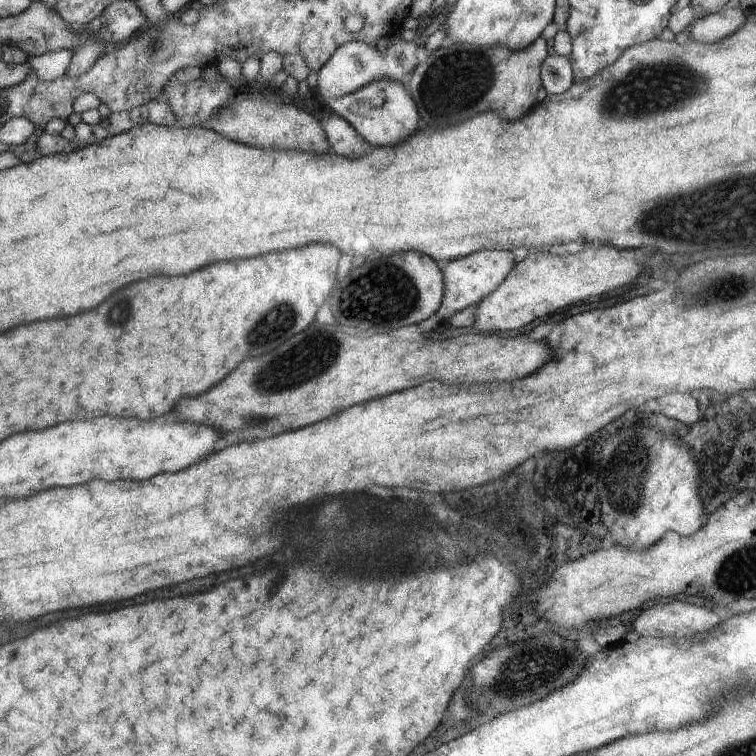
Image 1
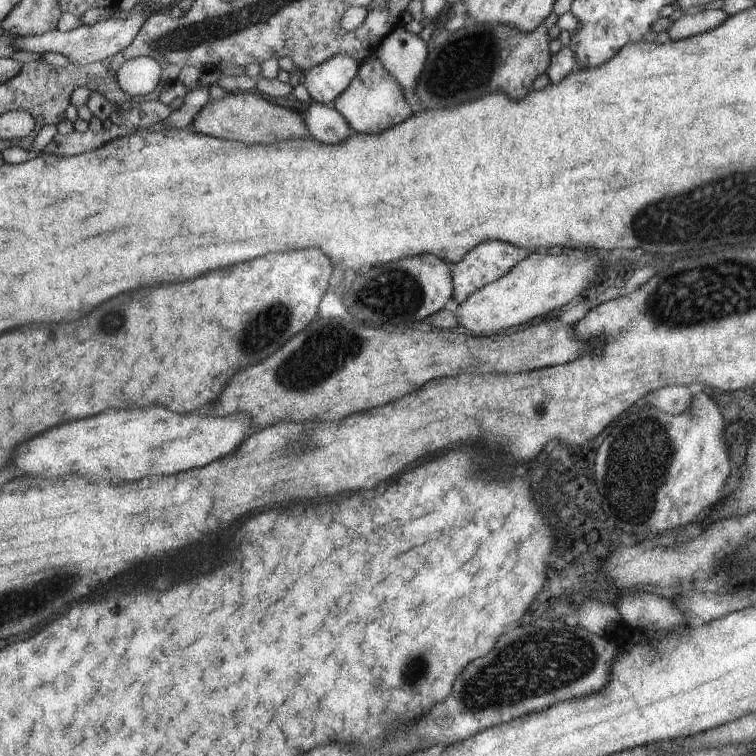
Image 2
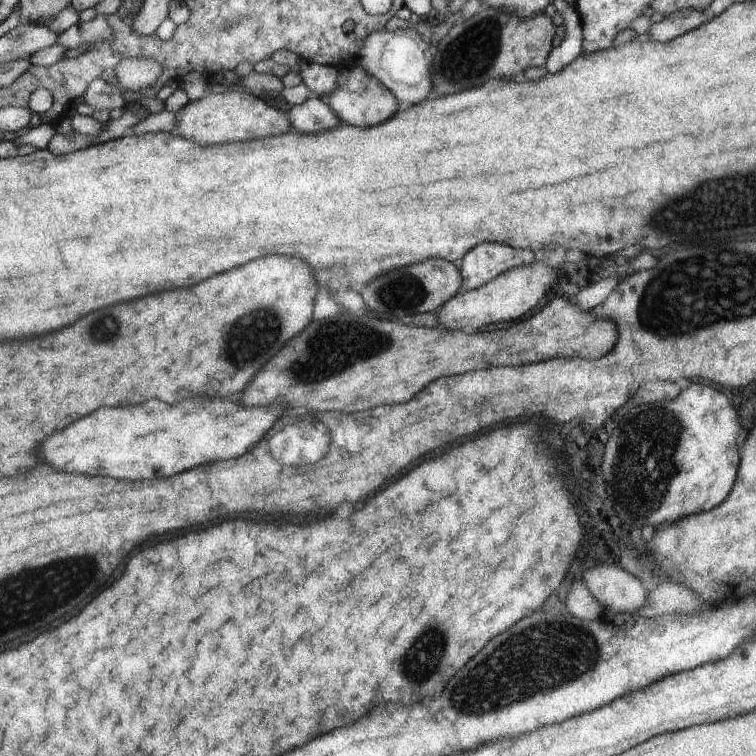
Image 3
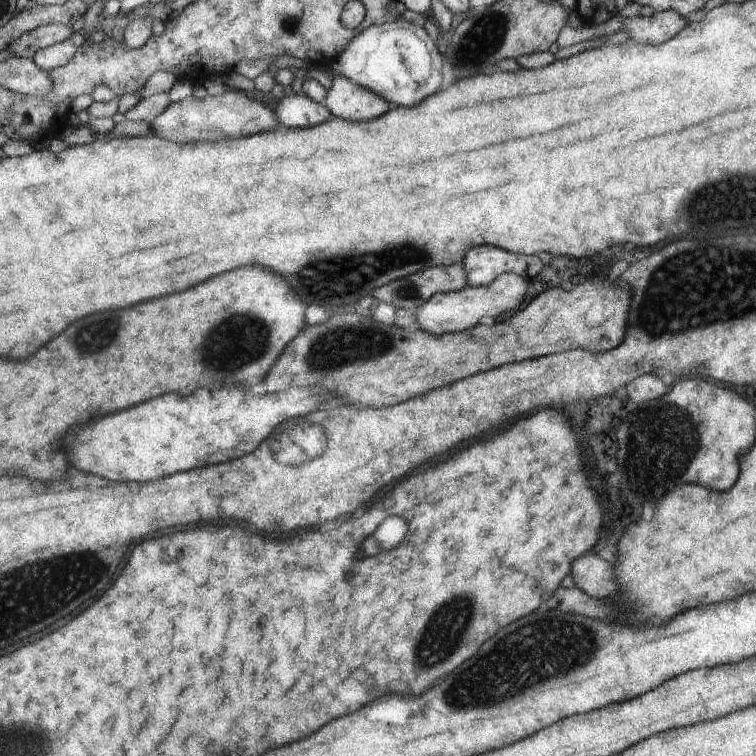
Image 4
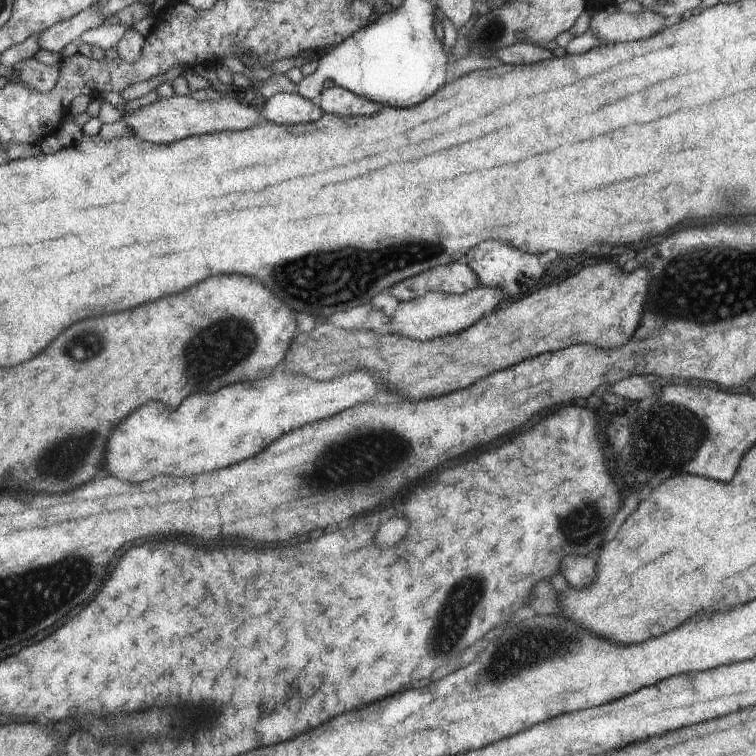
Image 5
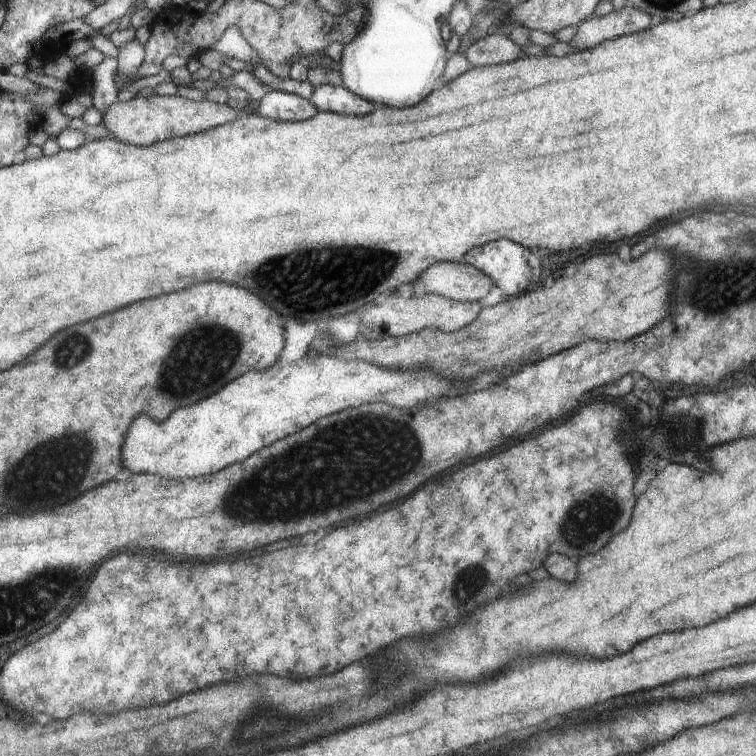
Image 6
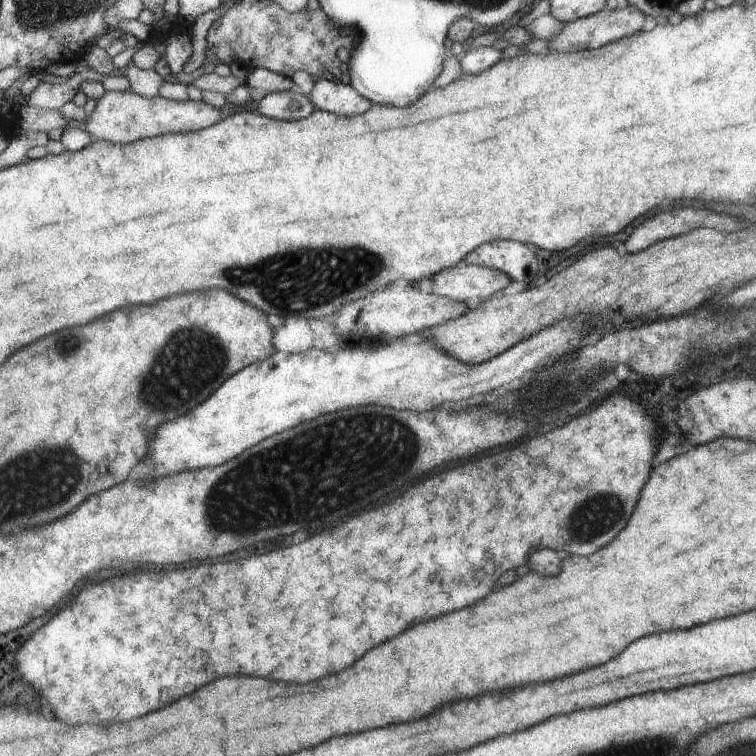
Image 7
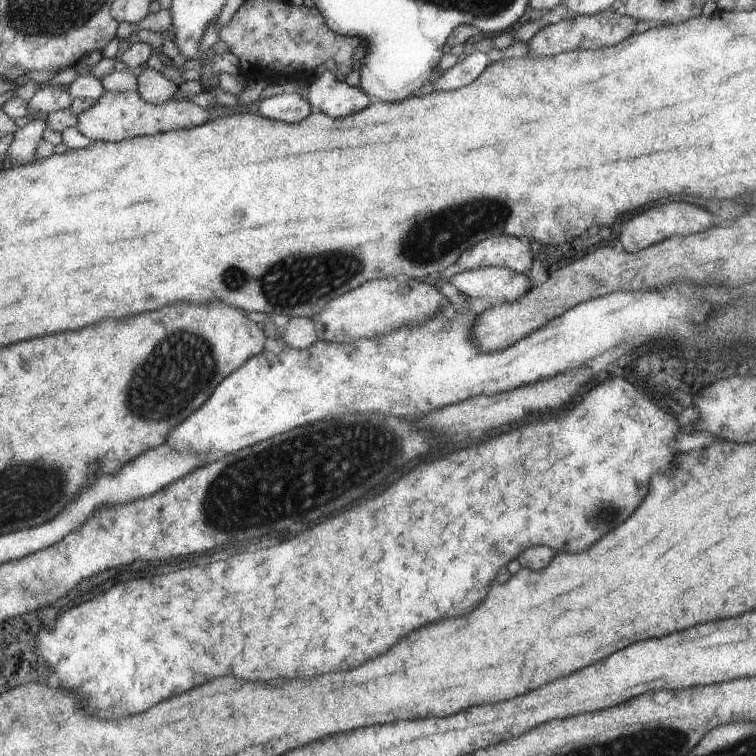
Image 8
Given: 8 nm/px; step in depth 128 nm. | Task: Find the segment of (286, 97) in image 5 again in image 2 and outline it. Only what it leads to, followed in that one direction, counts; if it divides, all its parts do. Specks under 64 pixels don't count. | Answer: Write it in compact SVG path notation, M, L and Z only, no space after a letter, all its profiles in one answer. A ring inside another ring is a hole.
M311 100L303 114L303 122L306 123L311 138L321 142L341 142L349 134L349 123L330 104Z

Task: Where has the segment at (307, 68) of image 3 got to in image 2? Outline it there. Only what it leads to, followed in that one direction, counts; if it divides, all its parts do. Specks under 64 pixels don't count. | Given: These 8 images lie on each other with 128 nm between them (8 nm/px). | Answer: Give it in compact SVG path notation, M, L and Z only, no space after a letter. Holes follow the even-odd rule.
M335 54L317 66L311 66L304 72L304 79L300 82L307 89L311 100L327 105L349 86L359 65L351 56Z

